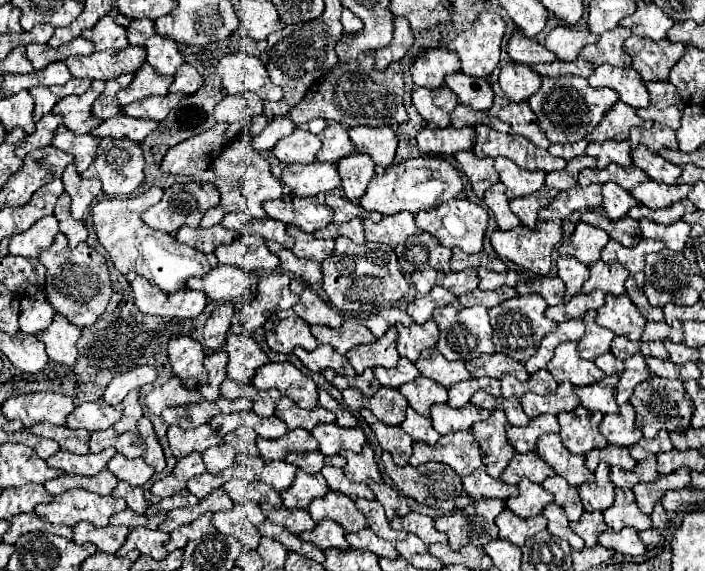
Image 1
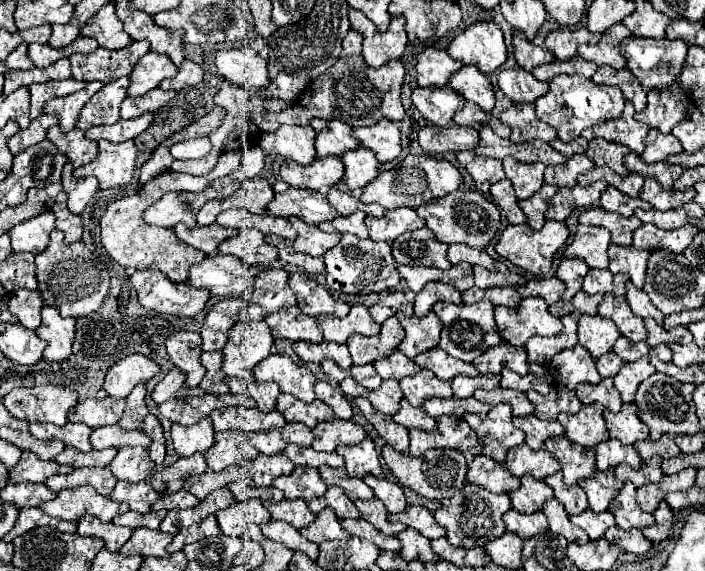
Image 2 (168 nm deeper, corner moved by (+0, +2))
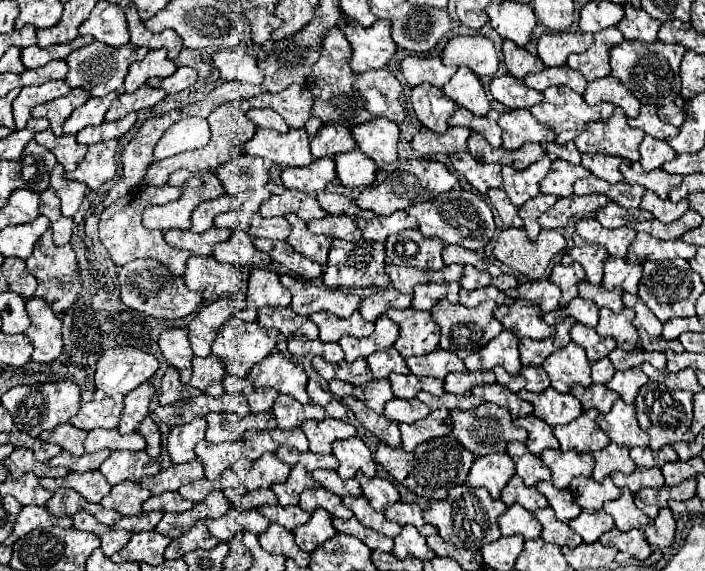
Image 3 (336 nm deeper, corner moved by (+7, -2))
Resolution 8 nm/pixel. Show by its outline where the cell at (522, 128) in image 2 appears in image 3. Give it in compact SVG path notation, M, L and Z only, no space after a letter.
M509 110L497 124L503 130L505 150L517 150L525 142L554 142L556 138L553 130L541 126L529 110Z

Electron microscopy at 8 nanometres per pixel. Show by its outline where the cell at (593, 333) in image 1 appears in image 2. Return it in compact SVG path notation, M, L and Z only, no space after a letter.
M582 316L578 322L578 336L580 344L588 348L592 358L606 354L612 350L614 342L620 338L620 332L616 330L616 324L602 316Z

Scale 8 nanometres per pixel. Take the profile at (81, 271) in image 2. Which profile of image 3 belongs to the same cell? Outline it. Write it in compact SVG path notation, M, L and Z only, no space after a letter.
M47 230L41 236L41 242L37 242L33 254L25 262L27 262L29 272L37 278L37 284L39 284L37 290L35 290L35 296L43 298L57 316L63 316L63 312L69 310L77 302L77 298L79 298L79 294L83 290L83 284L79 280L79 266L77 266L75 252L73 252L71 244L55 246L51 230Z

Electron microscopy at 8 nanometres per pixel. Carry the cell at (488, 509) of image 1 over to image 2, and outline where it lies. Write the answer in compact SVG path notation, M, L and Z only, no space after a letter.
M466 484L450 498L448 506L442 506L434 512L434 520L448 530L446 538L452 546L464 546L464 548L486 546L488 542L496 540L498 536L502 536L506 532L506 526L502 522L502 514L510 508L512 508L512 502L506 492L494 494L494 492L488 492L480 486Z

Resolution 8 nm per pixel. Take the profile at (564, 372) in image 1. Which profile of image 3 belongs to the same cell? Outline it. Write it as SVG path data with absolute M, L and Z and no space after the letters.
M575 342L557 350L543 362L543 370L551 380L551 388L557 392L569 392L571 386L591 386L591 362L585 350Z

